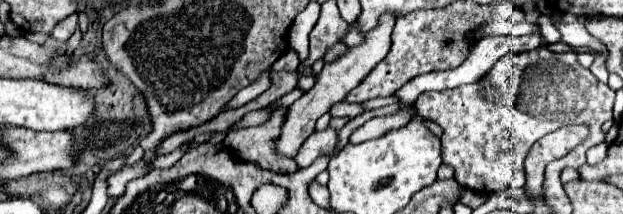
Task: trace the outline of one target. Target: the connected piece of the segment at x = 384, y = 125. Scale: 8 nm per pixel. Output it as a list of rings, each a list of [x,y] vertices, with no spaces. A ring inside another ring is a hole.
[[[398,112],[392,116],[378,116],[378,118],[370,118],[368,122],[364,122],[364,126],[360,126],[358,130],[354,130],[354,134],[350,136],[350,142],[358,144],[364,140],[372,140],[372,138],[380,138],[384,134],[388,134],[394,128],[400,128],[404,124],[410,122],[410,114],[408,112]]]

